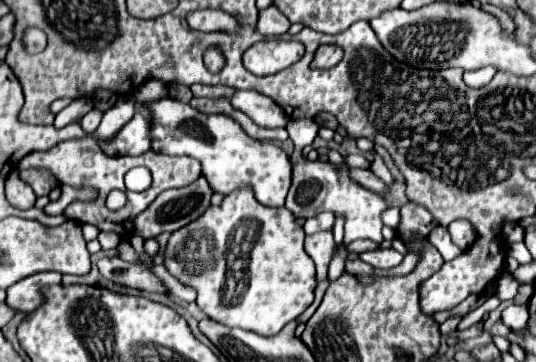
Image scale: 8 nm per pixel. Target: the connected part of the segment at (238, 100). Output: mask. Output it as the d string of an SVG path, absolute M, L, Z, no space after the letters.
M236 91L231 104L261 127L285 127L289 117L270 97L256 91Z

